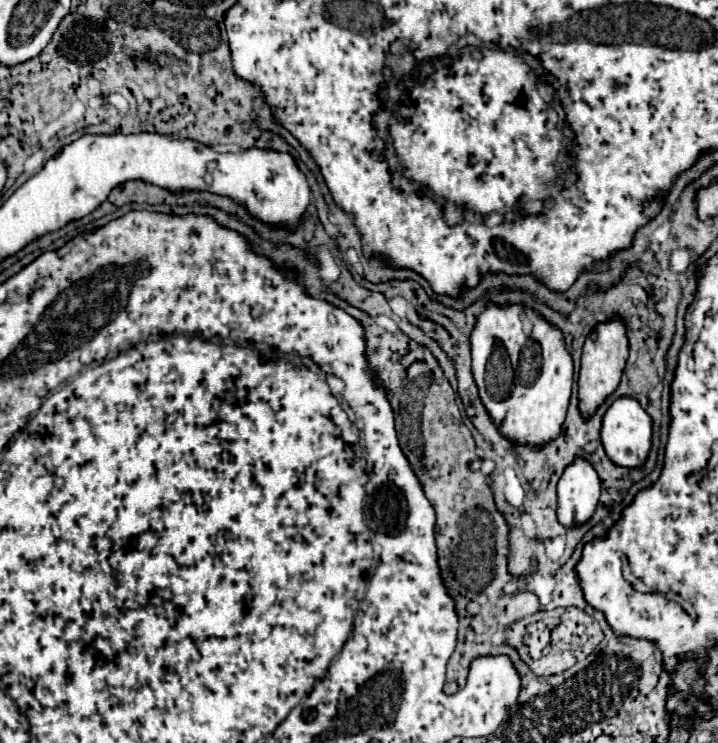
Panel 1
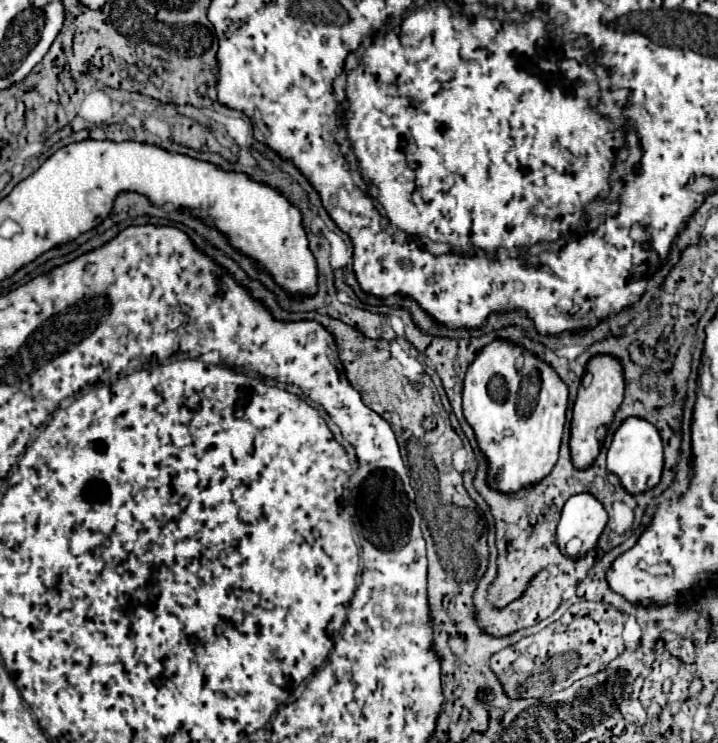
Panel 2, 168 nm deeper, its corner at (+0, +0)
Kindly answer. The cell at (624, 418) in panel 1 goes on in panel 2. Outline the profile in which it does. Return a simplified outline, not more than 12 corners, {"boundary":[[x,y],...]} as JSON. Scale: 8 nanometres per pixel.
{"boundary":[[624,420],[608,450],[608,470],[628,494],[660,482],[658,430]]}

